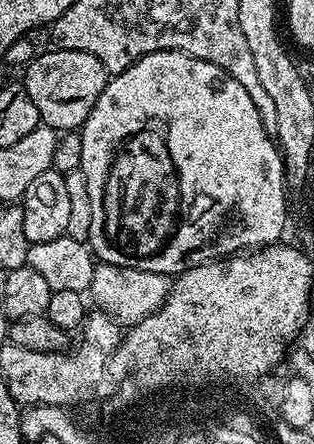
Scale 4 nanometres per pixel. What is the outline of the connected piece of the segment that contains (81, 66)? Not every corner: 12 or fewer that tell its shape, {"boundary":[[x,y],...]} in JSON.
{"boundary":[[50,47],[24,67],[39,122],[81,130],[108,80],[88,51]]}

